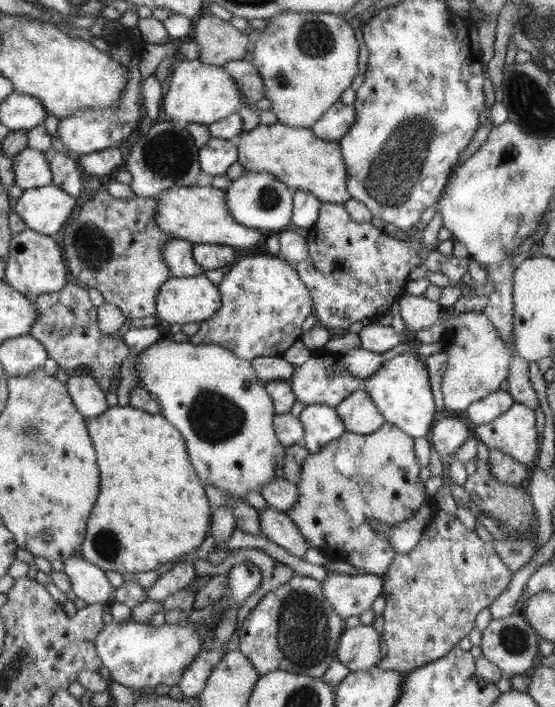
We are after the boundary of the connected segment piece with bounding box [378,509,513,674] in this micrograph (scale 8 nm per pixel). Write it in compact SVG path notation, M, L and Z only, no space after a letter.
M439 509L434 512L427 528L422 533L418 546L409 554L397 554L386 574L382 576L383 596L386 609L381 638L387 646L386 656L378 667L384 670L399 671L408 674L429 664L429 661L444 658L462 638L467 637L475 628L476 616L480 615L492 602L506 591L513 572L502 563L493 548L492 542L486 542L475 531L468 530L457 516Z

